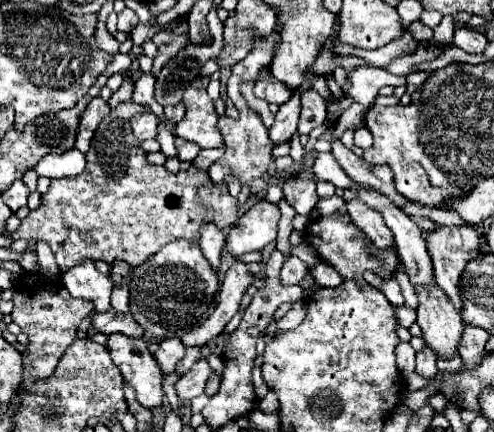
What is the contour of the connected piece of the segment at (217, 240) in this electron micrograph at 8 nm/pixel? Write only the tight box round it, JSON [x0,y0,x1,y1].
[200,222,226,270]

